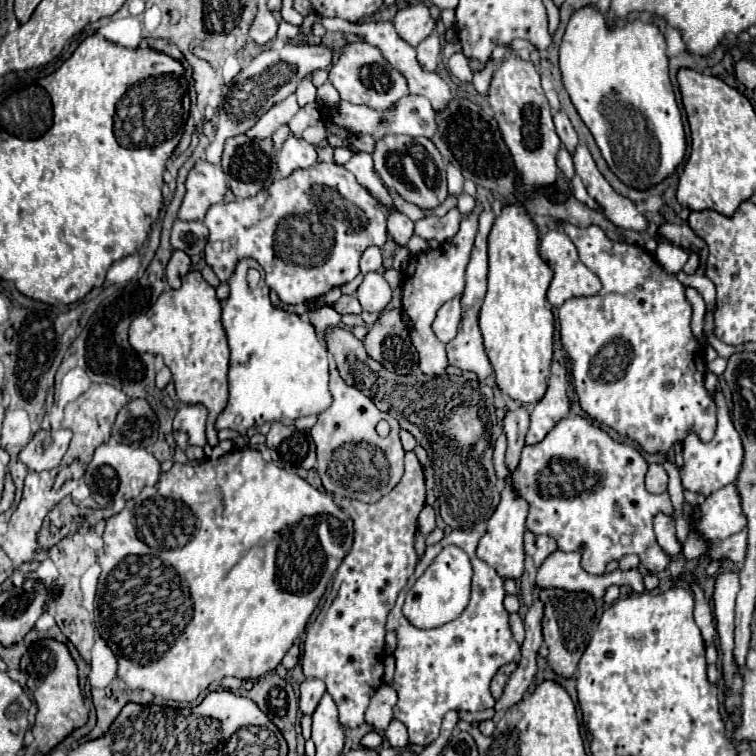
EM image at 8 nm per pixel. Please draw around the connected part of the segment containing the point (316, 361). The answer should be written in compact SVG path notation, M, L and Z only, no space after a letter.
M240 259L228 279L230 295L220 301L232 355L228 369L230 397L226 409L216 419L216 429L234 429L238 433L246 433L250 427L266 421L294 421L302 415L322 413L332 403L324 341L316 337L310 321L272 305L264 279L260 279L254 291L248 291L248 267L256 267L264 275L256 259Z

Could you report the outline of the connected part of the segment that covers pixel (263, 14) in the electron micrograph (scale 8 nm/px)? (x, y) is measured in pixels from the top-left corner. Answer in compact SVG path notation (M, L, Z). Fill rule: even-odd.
M260 7L258 11L258 17L250 29L250 37L252 41L256 41L258 45L264 45L268 41L272 41L276 37L276 31L278 31L278 21L276 17L270 13L270 9L266 7Z

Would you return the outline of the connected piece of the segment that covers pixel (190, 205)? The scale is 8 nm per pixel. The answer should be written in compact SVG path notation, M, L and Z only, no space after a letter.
M196 161L188 179L186 179L186 195L178 211L178 219L182 221L202 221L208 207L216 205L224 199L226 193L226 175L218 165L210 165L208 161Z

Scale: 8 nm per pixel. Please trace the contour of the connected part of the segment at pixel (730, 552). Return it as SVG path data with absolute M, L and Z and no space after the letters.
M746 527L736 533L734 537L728 537L726 541L714 541L712 547L708 549L710 557L726 557L730 561L744 561L746 559L746 541L748 533Z

